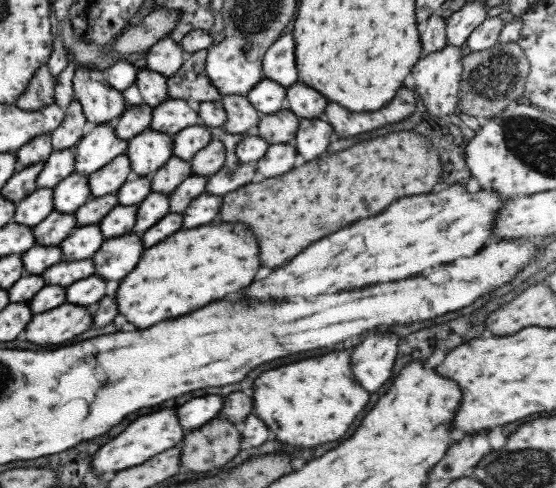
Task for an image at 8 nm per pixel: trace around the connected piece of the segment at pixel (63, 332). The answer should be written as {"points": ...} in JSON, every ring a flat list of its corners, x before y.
{"points":[[58,305,53,309,35,313,22,331,29,343,35,345,55,345,73,339,93,325,93,317,87,307]]}

